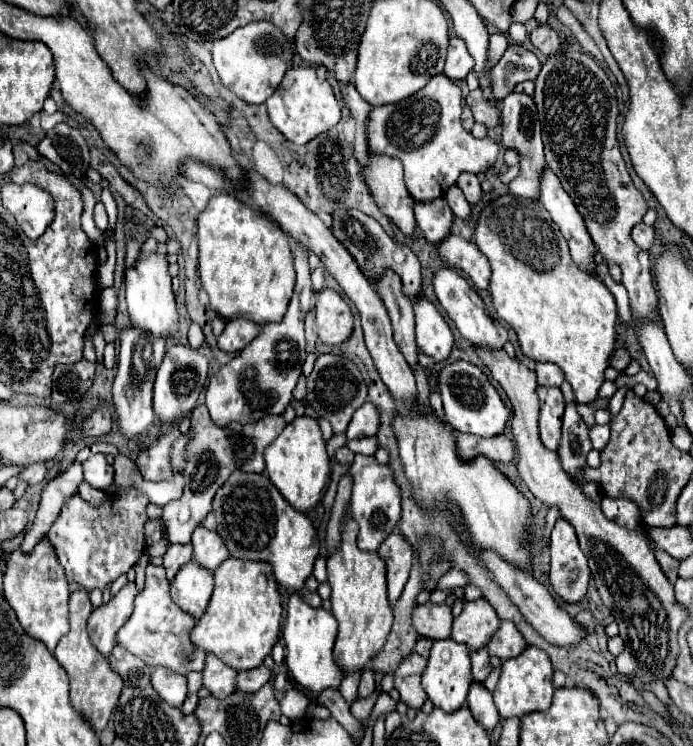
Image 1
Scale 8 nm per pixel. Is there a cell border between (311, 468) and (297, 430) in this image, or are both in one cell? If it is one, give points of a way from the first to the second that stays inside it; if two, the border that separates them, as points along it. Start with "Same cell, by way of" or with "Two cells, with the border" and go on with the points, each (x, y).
Same cell, by way of (304, 450)

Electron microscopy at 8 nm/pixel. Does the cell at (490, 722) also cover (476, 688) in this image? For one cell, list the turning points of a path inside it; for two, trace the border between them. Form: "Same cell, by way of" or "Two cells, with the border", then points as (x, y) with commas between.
Same cell, by way of (484, 705)

